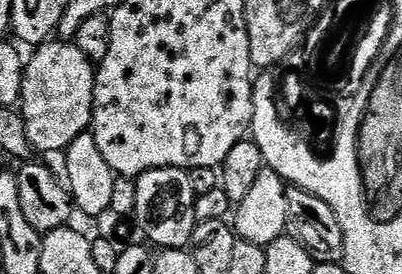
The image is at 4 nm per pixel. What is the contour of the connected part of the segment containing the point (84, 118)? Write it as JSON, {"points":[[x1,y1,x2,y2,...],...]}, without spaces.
{"points":[[45,41,33,52,25,63,20,106,28,144,38,152,62,152,91,127,96,66,74,42]]}

